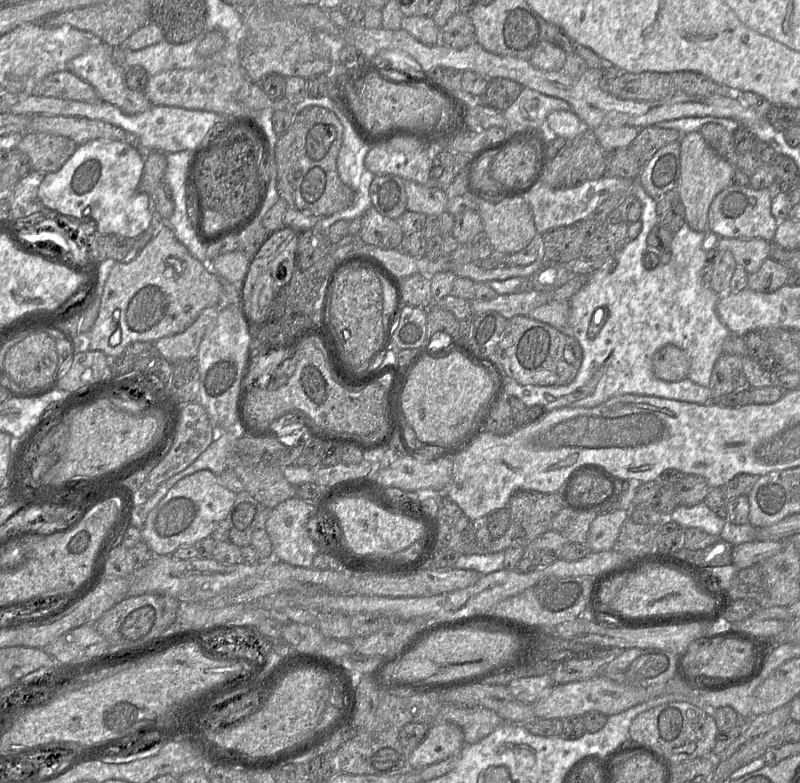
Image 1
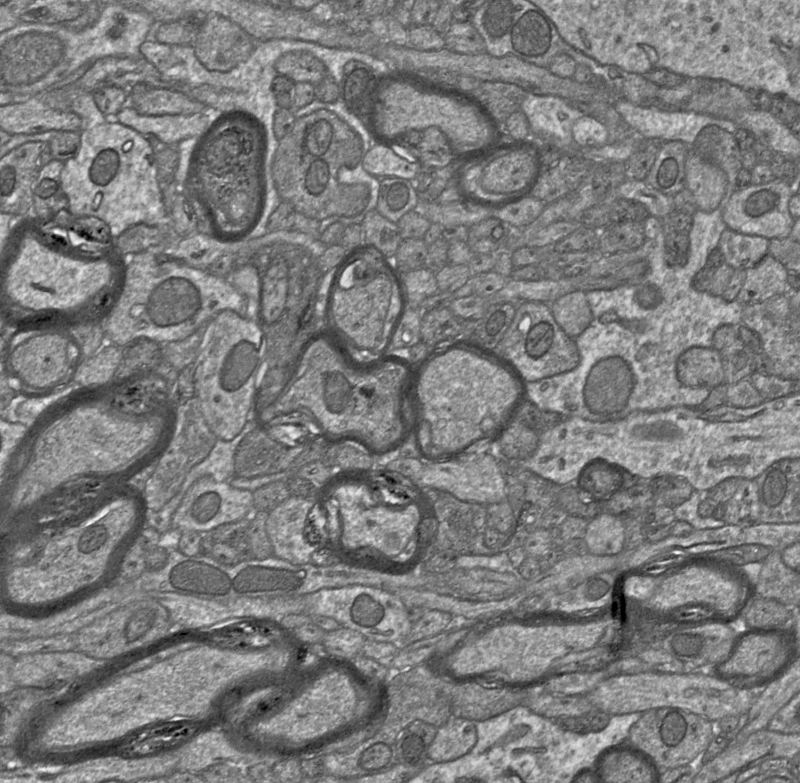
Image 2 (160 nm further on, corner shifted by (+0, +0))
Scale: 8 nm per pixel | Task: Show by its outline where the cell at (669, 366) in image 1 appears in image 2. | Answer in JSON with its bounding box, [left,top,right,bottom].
[677,347,724,389]

